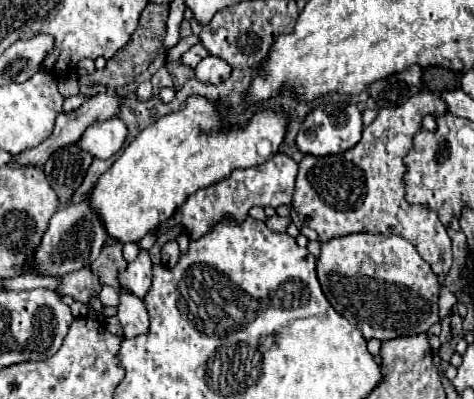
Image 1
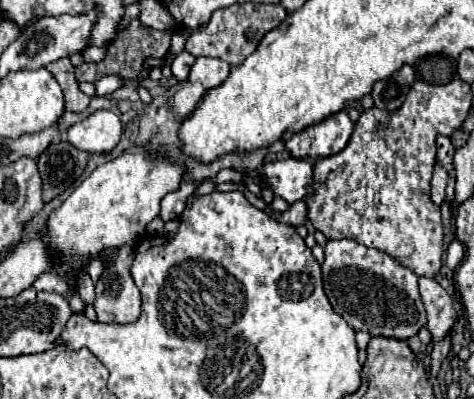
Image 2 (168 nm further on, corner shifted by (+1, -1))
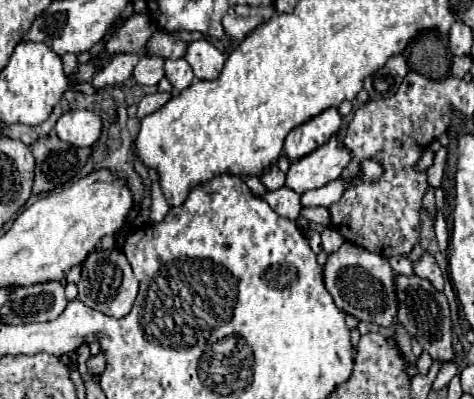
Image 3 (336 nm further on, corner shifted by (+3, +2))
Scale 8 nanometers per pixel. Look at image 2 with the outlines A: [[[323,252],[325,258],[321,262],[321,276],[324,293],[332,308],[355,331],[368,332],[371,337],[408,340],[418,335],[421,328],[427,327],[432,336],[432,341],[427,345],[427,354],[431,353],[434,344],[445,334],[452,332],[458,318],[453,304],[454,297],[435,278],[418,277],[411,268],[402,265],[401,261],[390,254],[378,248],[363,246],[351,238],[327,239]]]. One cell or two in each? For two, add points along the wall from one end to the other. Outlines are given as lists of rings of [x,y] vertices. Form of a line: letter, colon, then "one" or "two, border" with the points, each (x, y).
A: two, border (419, 277), (418, 291), (425, 307), (427, 326)

